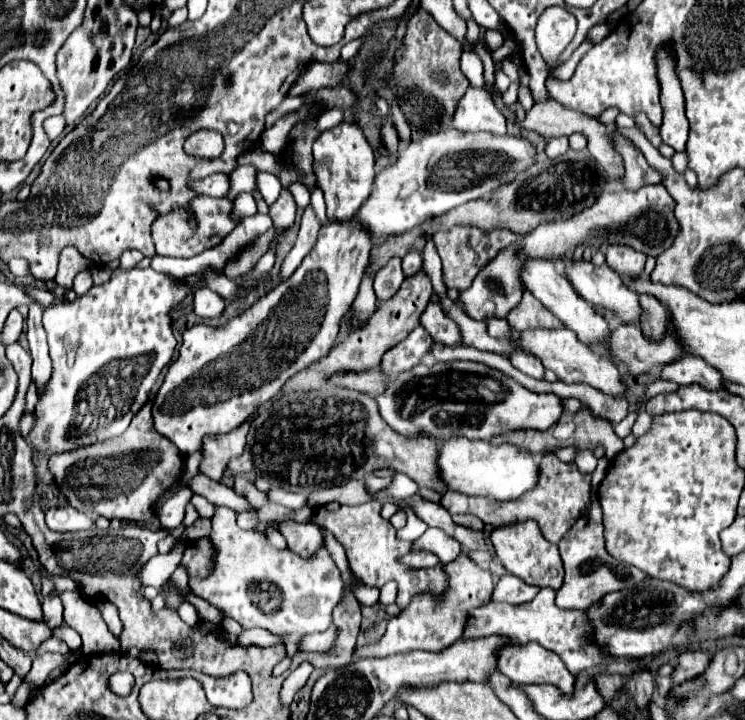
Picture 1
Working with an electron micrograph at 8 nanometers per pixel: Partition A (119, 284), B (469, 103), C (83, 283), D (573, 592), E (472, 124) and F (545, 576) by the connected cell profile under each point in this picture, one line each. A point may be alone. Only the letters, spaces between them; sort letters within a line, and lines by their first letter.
A
B E
C
D
F

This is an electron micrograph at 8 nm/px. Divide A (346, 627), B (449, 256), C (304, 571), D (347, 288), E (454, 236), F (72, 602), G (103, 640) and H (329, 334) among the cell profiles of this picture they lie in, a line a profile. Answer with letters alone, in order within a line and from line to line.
A
B E
C
D H
F G

